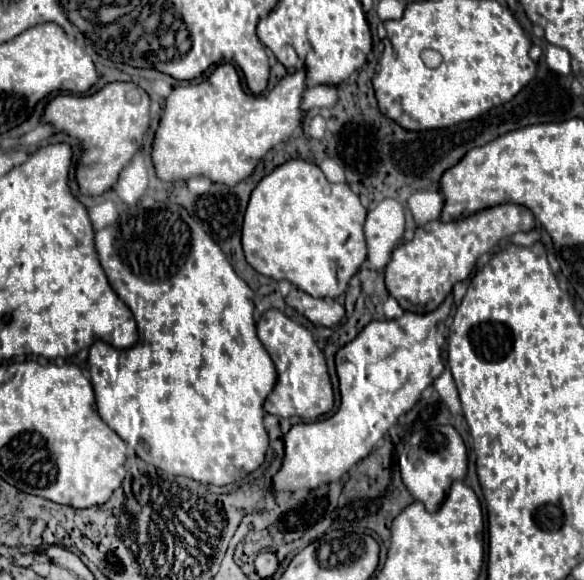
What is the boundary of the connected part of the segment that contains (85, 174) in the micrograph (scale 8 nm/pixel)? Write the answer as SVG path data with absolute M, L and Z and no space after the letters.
M107 83L93 95L57 95L45 105L45 113L41 117L43 123L53 125L59 133L67 133L77 139L81 145L81 157L77 161L75 181L83 195L101 195L113 187L119 171L129 163L129 159L139 151L139 143L143 143L143 135L149 129L149 97L135 83Z

